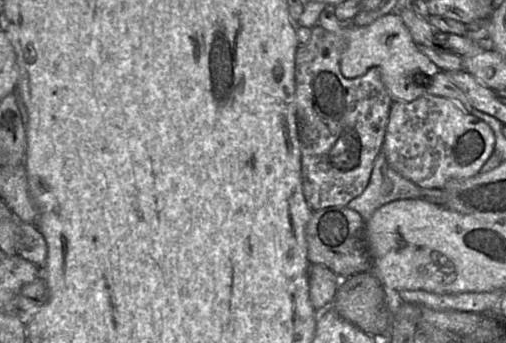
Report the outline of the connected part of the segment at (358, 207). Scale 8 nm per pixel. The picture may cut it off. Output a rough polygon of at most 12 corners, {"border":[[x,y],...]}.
{"border":[[381,150],[365,190],[348,203],[368,221],[381,206],[405,199],[445,205],[393,170]]}

